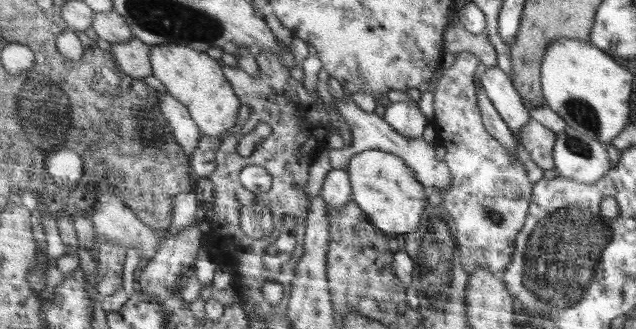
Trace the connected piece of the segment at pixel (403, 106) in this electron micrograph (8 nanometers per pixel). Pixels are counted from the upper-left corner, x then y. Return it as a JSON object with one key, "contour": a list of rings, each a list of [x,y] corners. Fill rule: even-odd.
{"contour":[[[412,101],[385,102],[383,121],[404,137],[418,138],[431,123]]]}

